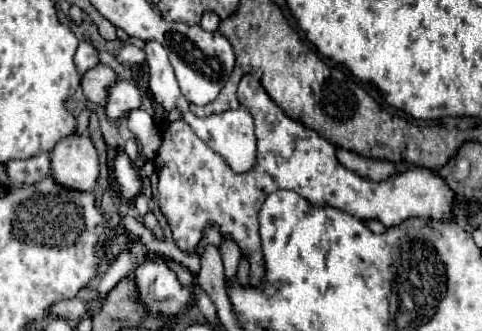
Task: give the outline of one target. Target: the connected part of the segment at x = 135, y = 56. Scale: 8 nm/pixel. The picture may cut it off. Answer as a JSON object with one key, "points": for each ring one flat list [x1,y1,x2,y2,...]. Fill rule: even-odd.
{"points":[[128,42,128,44,122,46,122,50,116,54,116,58,118,58,118,62,122,66,134,66,134,64,138,64,138,62,144,60,144,52,138,46,134,46,134,44]]}

